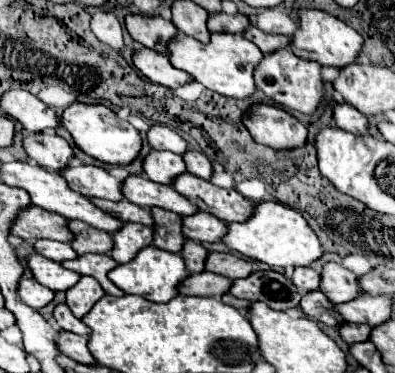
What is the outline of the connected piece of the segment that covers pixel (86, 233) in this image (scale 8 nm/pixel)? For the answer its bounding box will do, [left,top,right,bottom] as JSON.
[68,220,114,254]

